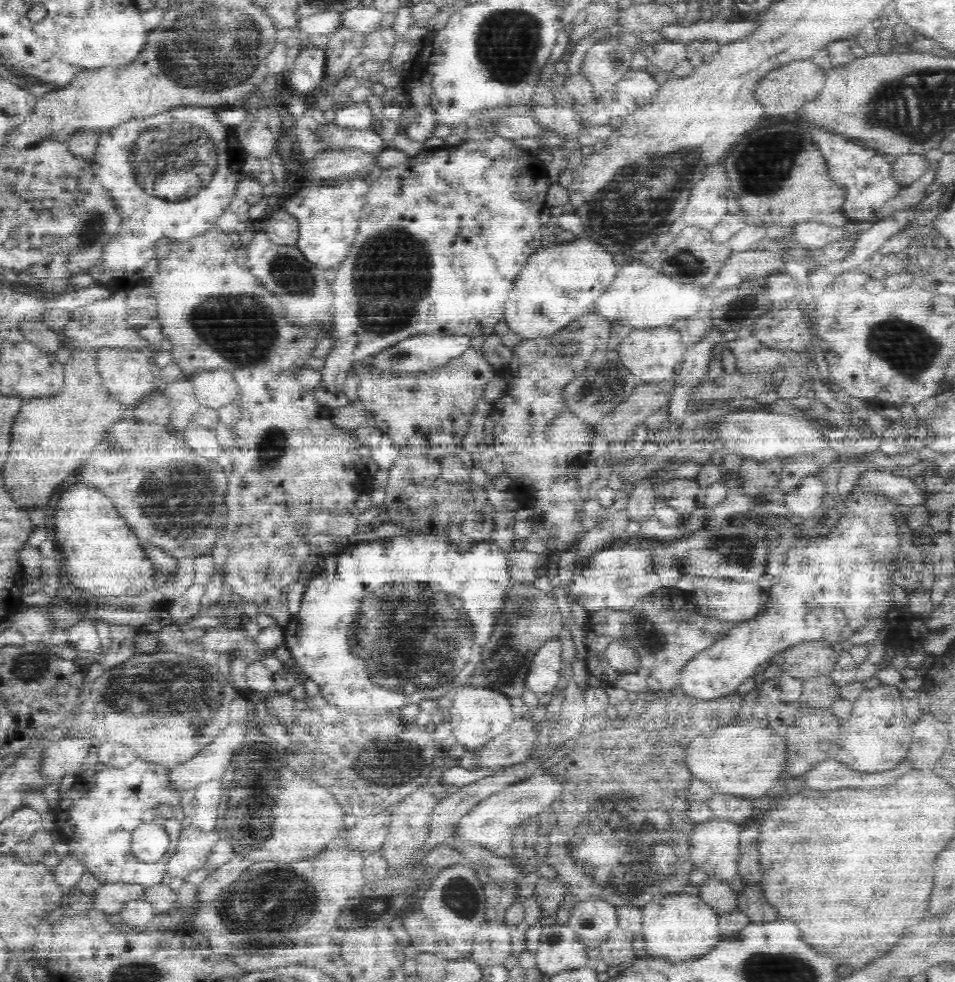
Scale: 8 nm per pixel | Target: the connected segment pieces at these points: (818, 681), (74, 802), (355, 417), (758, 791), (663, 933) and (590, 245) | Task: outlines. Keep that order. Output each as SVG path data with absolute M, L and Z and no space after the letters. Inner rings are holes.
M829 675L805 678L802 680L801 696L796 705L799 708L828 709L839 698L839 686Z
M136 760L126 768L96 764L88 766L88 772L78 775L76 784L68 790L68 798L60 800L56 816L55 836L60 834L69 852L101 883L119 882L139 885L162 883L169 859L167 854L154 863L142 862L133 855L131 836L142 823L157 821L154 816L156 802L169 802L180 808L182 791L174 788L169 774L172 768L160 762ZM70 800L70 802L68 802Z
M480 347L466 349L442 370L436 370L430 378L406 377L382 377L375 380L363 368L362 362L353 365L352 370L359 377L358 394L360 403L356 406L336 407L334 424L342 428L356 428L372 420L372 414L378 414L378 428L390 432L389 439L394 446L399 447L399 454L406 456L418 456L436 458L436 446L456 444L463 440L464 430L468 428L468 414L472 412L472 406L476 404L483 391L498 373L492 370L491 364L482 354ZM446 402L446 408L432 408L442 406ZM430 430L430 432L422 432Z
M752 715L747 720L735 720L726 725L719 726L712 732L708 731L700 737L696 737L686 749L686 764L690 766L692 774L698 776L697 780L708 782L716 792L736 794L736 796L762 796L766 790L770 790L780 776L784 768L787 742L785 736L781 736L770 727L767 719L758 719Z
M669 894L666 898L646 904L644 908L644 940L648 958L666 956L676 962L697 960L723 940L720 915L699 894Z
M576 238L572 242L538 248L514 281L507 301L503 304L503 318L509 328L523 339L547 337L568 326L578 316L594 311L596 300L604 296L616 278L620 264L606 246L592 238Z

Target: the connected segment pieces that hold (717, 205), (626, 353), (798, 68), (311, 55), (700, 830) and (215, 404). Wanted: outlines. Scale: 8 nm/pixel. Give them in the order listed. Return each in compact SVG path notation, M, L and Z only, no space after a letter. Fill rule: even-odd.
M712 164L704 170L700 182L690 190L687 204L681 214L687 224L714 229L728 210L728 178L722 164Z
M644 326L633 328L618 345L617 352L622 364L625 364L640 380L644 383L652 383L672 379L681 368L686 349L680 338L680 332L673 326Z
M812 58L788 62L766 75L762 88L758 90L758 99L765 106L768 115L787 115L789 112L798 112L805 103L818 97L824 89L828 72L829 70L818 66Z
M304 46L291 65L287 90L301 96L312 94L327 76L327 54L325 49Z
M714 818L692 827L690 856L696 868L710 877L729 881L738 877L742 828L730 820Z
M198 370L189 378L192 378L194 396L200 404L217 409L236 402L238 389L228 371Z

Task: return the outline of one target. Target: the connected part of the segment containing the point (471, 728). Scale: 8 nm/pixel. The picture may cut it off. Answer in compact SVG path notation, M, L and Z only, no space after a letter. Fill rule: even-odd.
M470 685L457 687L449 712L451 718L448 726L454 730L451 734L455 741L462 744L466 750L478 750L478 752L484 749L495 736L502 734L516 719L509 697L486 688Z

